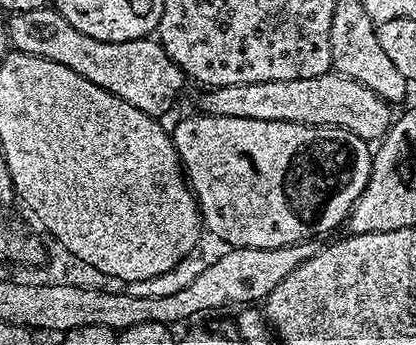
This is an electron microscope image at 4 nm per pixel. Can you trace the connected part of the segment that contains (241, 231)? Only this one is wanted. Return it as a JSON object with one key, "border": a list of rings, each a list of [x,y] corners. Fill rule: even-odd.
{"border":[[[187,117],[179,121],[175,129],[170,130],[171,141],[183,164],[185,176],[195,201],[199,205],[199,216],[204,230],[207,229],[215,237],[224,241],[224,246],[236,249],[268,249],[269,247],[285,247],[298,241],[315,241],[326,233],[331,233],[335,228],[342,226],[351,214],[352,207],[357,203],[361,191],[365,191],[365,183],[371,174],[372,146],[348,129],[338,129],[328,125],[306,125],[305,123],[285,123],[284,121],[266,121],[265,119],[229,119],[228,117]]]}

